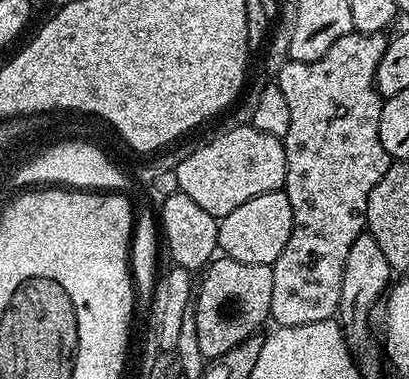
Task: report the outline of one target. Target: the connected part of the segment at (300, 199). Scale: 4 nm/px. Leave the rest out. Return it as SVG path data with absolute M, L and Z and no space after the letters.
M384 33L339 36L327 56L314 62L287 61L275 77L291 108L291 128L283 139L283 189L293 213L291 236L272 264L269 317L277 326L315 324L338 313L343 264L351 244L366 229L367 196L391 165L379 140L383 99L375 80L386 45Z

